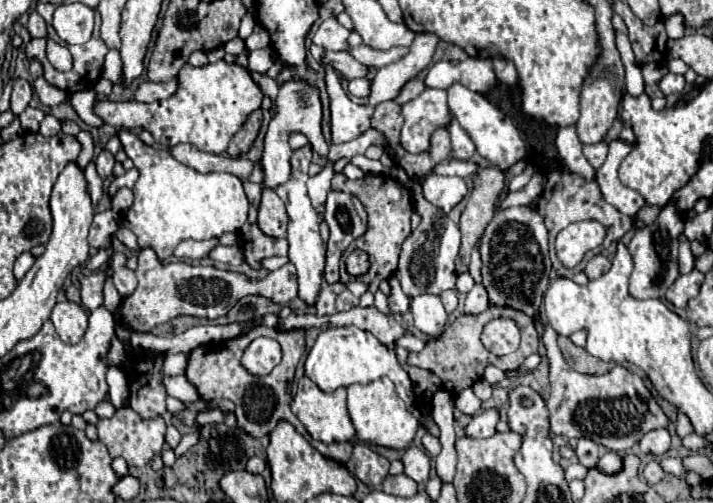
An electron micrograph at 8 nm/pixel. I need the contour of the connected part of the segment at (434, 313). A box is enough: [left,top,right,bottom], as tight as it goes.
[409,295,447,337]

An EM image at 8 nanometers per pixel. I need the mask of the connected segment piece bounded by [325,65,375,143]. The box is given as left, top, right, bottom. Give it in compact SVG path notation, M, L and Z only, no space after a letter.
M325 65L327 71L327 93L331 97L331 133L333 133L333 143L345 143L361 133L365 133L371 127L371 115L373 115L373 105L359 105L349 95L343 91L335 69Z

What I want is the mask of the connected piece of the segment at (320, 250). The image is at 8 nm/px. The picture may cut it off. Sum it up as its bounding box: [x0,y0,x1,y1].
[275,145,325,305]

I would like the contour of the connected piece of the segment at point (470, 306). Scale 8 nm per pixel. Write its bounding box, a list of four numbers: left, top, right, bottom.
[465,285,489,315]

